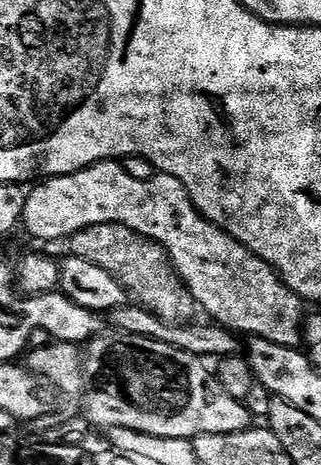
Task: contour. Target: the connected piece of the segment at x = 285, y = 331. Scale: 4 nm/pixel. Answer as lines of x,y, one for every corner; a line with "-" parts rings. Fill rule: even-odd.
110,160
107,162
96,162
93,166
83,168
74,174
61,174
57,178
47,178
38,181
28,191
25,200
25,211
21,217
23,230
30,234
33,238
42,238
45,242
57,242
68,240
80,230
91,228
95,224
123,224
127,228
131,228
135,232
139,232
148,238
154,238
158,244
169,253
169,259
173,262
174,268
179,272
179,276
187,284
187,288
193,293
194,300
197,301
198,307
202,311
205,310
210,314
214,323
228,326
230,330
241,336
252,336
262,338
263,340
271,340
275,344
283,344
284,346
300,347
303,342
303,313
301,314
301,306
303,307
303,299
291,289
291,287
278,276
273,267
268,266
259,256
255,256
243,244
239,244
239,240
235,240
225,230
218,228
213,222
208,222
201,213
195,208
195,204
191,200
191,196
187,192
187,188
179,180
175,180
175,176
158,172
151,180
135,180
135,176
127,176
124,165
120,161

